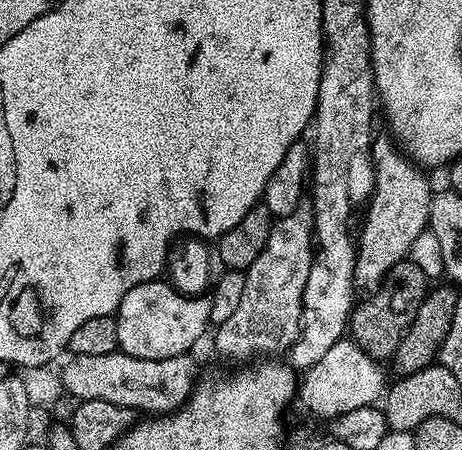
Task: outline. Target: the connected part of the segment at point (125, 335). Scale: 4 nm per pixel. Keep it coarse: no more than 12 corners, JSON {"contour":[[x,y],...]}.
{"contour":[[165,281],[117,306],[119,350],[140,359],[192,352],[211,327],[208,297]]}

